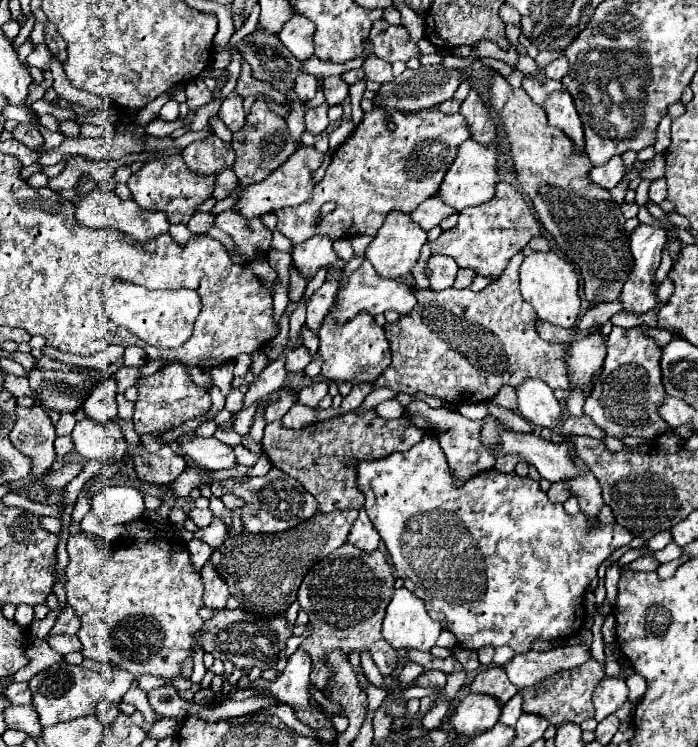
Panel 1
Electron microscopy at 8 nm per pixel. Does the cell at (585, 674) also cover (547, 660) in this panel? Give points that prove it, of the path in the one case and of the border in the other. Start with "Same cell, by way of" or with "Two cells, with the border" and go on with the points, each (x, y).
Two cells, with the border (560, 672), (583, 665), (591, 657)

